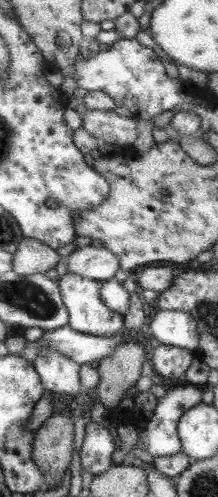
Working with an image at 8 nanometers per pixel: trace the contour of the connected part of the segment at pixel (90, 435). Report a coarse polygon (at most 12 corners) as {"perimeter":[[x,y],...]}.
{"perimeter":[[87,423],[80,468],[93,475],[113,462],[115,440],[107,428]]}

